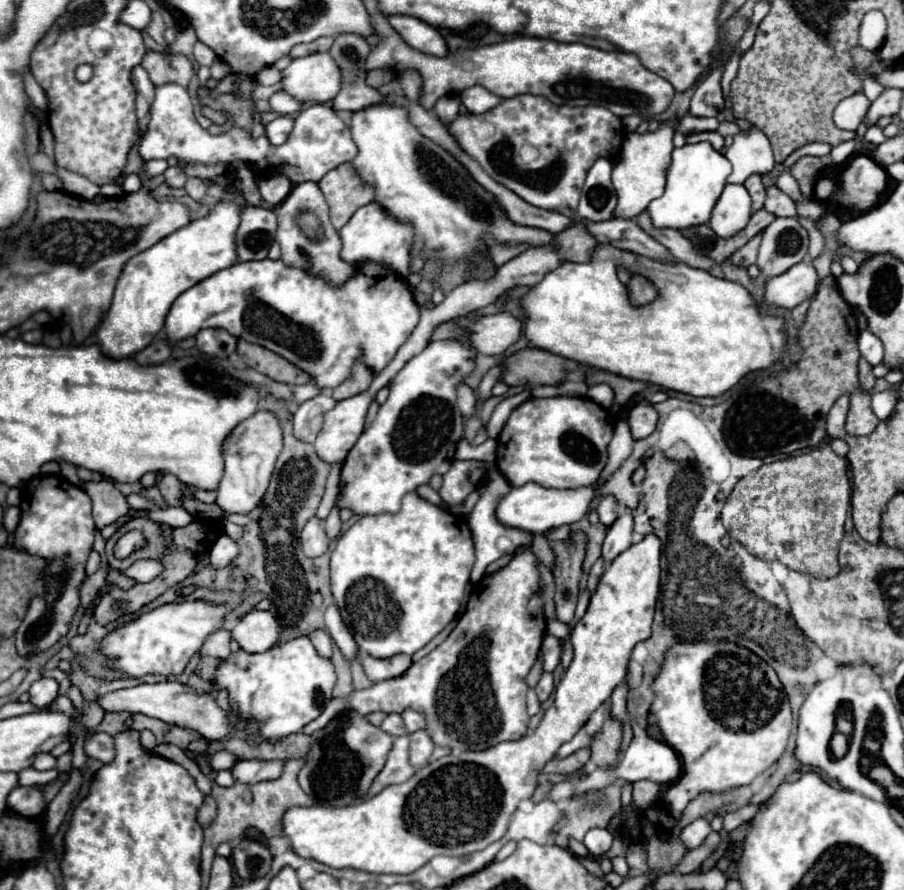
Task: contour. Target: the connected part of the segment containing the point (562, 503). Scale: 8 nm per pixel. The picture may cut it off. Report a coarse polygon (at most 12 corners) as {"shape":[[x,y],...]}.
{"shape":[[527,483],[499,499],[505,527],[543,533],[577,523],[593,485],[545,489]]}

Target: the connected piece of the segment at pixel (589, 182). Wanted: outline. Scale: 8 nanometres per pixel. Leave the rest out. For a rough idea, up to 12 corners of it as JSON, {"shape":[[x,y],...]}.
{"shape":[[597,159],[589,169],[577,207],[581,219],[613,213],[617,193],[613,165]]}

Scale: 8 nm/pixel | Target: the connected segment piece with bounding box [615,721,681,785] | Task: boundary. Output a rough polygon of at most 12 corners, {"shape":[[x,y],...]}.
{"shape":[[633,723],[617,779],[669,785],[681,775],[677,753]]}

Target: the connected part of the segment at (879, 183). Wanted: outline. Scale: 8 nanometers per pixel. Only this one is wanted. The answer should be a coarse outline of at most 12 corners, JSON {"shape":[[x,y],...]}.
{"shape":[[857,153],[837,179],[821,177],[813,197],[855,217],[879,205],[887,171]]}

